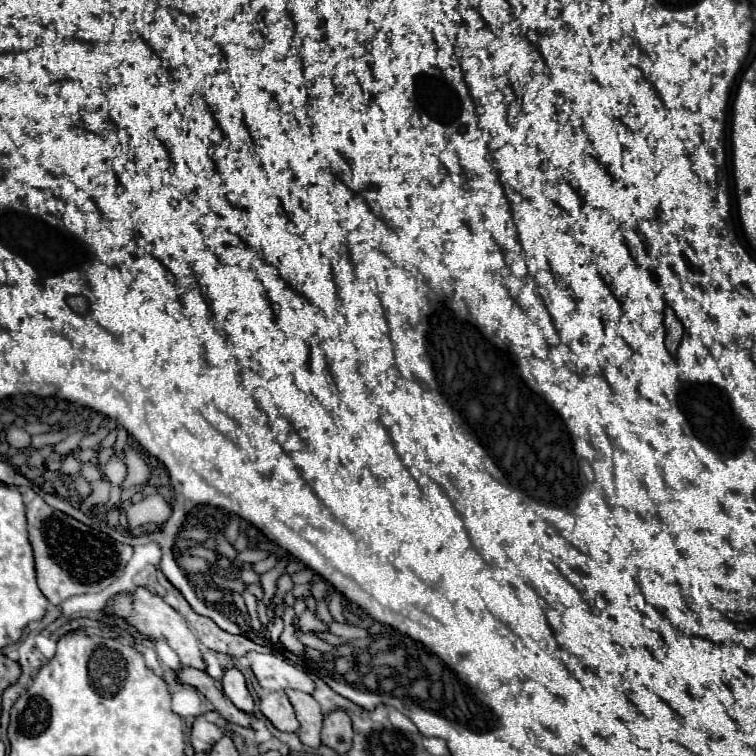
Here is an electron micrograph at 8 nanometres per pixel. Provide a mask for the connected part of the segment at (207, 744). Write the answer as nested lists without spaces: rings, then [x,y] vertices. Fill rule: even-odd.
[[[200,715],[200,717],[194,721],[192,735],[190,735],[190,743],[192,743],[192,747],[194,747],[196,753],[208,753],[222,735],[224,735],[224,733],[222,733],[220,727],[216,727],[214,723],[206,721],[206,717]]]

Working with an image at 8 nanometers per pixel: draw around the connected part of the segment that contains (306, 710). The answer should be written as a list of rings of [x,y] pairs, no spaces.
[[[286,691],[286,695],[294,707],[296,719],[300,721],[300,729],[296,731],[296,735],[304,745],[312,749],[320,747],[320,729],[324,721],[324,715],[320,713],[320,705],[316,703],[314,697],[302,691]]]

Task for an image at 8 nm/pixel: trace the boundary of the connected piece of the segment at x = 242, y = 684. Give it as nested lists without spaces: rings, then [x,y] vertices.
[[[228,669],[222,677],[222,691],[224,695],[240,709],[244,711],[246,715],[252,715],[254,713],[254,701],[252,701],[252,695],[246,687],[246,681],[244,681],[244,675],[238,671],[238,669]]]

